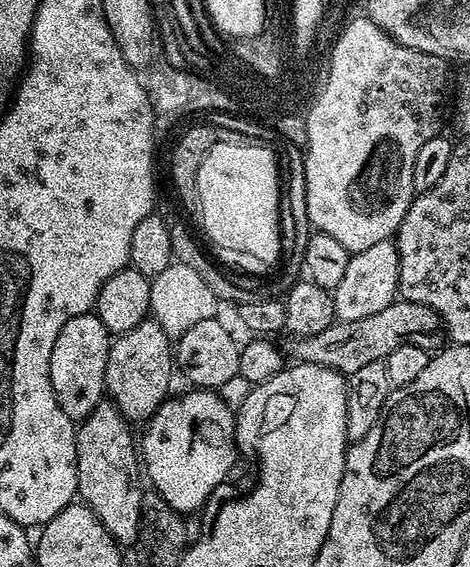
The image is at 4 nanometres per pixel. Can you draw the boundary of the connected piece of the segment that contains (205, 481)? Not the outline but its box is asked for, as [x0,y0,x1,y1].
[142,390,236,514]

